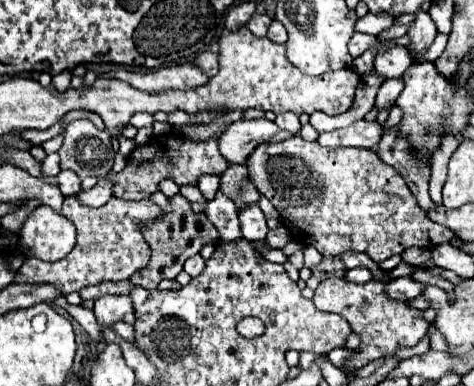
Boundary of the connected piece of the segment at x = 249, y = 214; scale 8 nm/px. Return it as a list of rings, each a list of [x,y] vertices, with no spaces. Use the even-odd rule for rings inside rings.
[[[250,204],[246,208],[240,210],[238,214],[240,218],[240,226],[242,226],[242,234],[246,240],[264,240],[266,238],[266,232],[268,232],[268,226],[266,226],[266,218],[264,218],[264,212],[258,208],[258,204]]]

